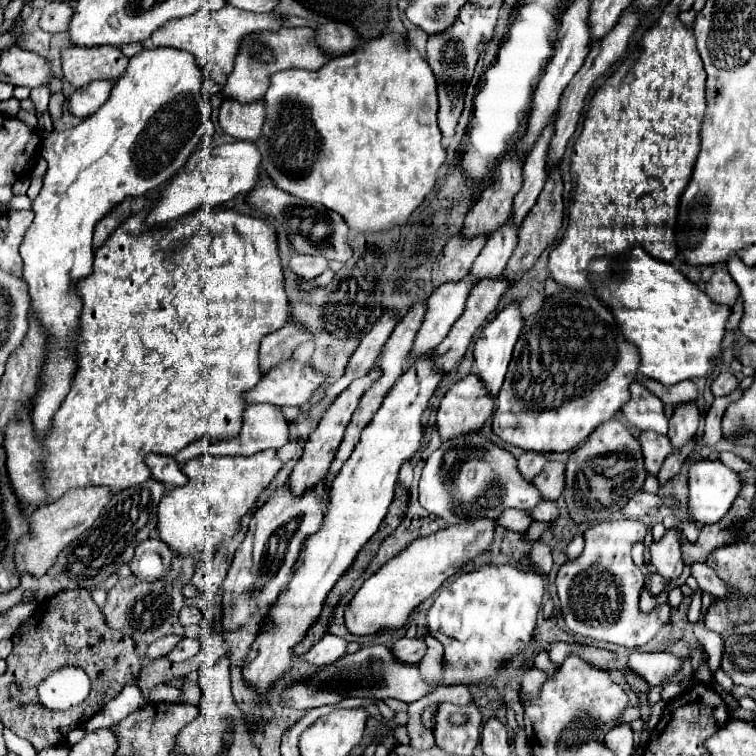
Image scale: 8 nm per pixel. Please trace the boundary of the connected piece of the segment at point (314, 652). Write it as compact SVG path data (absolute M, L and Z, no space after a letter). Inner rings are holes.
M327 633L319 643L313 645L313 649L309 653L303 655L303 659L315 667L323 667L323 665L331 665L335 663L339 657L345 655L345 647L347 647L347 641L337 637L337 635L331 635Z

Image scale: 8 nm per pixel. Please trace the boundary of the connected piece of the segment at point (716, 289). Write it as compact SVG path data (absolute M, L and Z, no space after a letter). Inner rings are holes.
M715 269L711 279L705 285L705 293L707 293L707 297L711 297L711 301L733 307L739 297L739 287L735 285L735 281L727 273L727 269Z

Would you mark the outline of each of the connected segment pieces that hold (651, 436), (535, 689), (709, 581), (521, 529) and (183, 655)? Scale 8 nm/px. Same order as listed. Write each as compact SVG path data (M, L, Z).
M641 431L639 433L639 443L641 443L641 453L647 465L647 475L657 475L665 457L673 453L675 449L671 447L669 439L665 435L659 435L655 431Z
M531 667L531 669L525 673L525 677L523 677L521 685L519 685L519 691L521 691L525 697L535 697L535 695L539 695L539 689L543 687L543 681L545 681L545 679L547 679L547 675L545 675L543 671Z
M697 563L697 565L693 565L691 569L693 569L691 575L693 575L697 583L699 583L699 589L704 593L707 592L714 596L714 598L724 599L729 598L735 592L733 588L726 585L717 577L717 573L715 573L711 567L707 567L707 565L703 565L703 563Z
M505 509L505 513L495 517L495 521L499 521L501 527L509 531L517 531L517 533L525 533L527 527L531 525L531 517L519 509Z
M183 637L165 657L169 659L169 661L177 661L177 663L181 663L181 661L187 661L187 659L191 659L195 653L199 651L199 641L197 639L189 639L189 637Z

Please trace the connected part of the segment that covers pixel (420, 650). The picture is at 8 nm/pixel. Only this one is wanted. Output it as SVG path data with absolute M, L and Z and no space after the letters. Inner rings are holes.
M399 639L395 641L395 645L391 647L391 653L397 661L403 661L403 663L409 663L409 665L415 665L421 661L423 653L425 653L425 641L423 639Z

